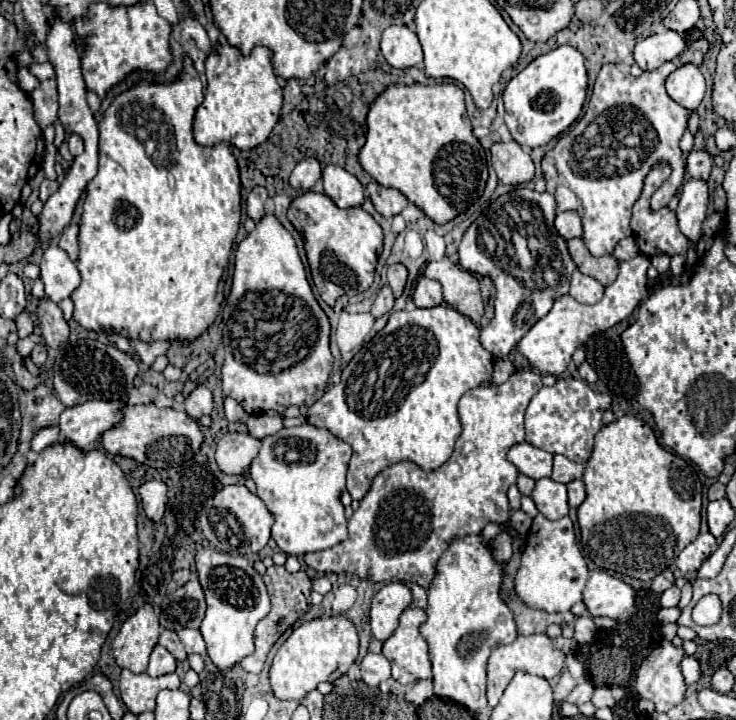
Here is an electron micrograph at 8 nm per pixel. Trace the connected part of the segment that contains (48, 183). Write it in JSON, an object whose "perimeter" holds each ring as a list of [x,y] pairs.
{"perimeter":[[[44,178],[44,182],[40,184],[40,200],[46,202],[56,190],[58,190],[58,182],[56,182],[56,180],[48,180],[48,178]]]}

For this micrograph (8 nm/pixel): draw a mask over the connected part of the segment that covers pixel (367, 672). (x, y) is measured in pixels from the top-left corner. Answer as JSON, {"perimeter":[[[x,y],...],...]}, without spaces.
{"perimeter":[[[368,652],[360,664],[362,680],[368,686],[378,686],[384,680],[390,680],[390,662],[382,654]]]}

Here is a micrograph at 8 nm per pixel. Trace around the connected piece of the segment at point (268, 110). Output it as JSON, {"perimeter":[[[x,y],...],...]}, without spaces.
{"perimeter":[[[220,42],[214,52],[210,52],[206,60],[208,86],[194,118],[194,140],[200,146],[226,142],[238,150],[252,150],[268,140],[280,120],[282,108],[282,88],[278,86],[270,58],[272,52],[264,46],[256,46],[246,58],[228,42]]]}

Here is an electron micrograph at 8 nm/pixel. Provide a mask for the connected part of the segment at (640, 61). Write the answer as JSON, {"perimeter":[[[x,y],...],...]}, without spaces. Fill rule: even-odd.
{"perimeter":[[[664,28],[646,40],[640,40],[634,48],[634,60],[642,70],[656,70],[668,60],[678,58],[686,50],[686,38],[680,32]]]}

